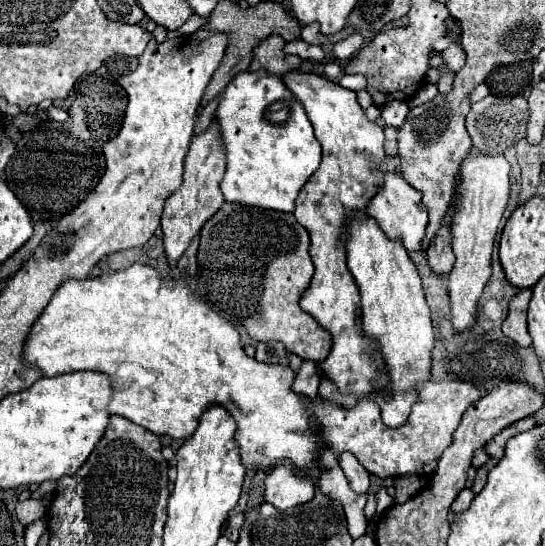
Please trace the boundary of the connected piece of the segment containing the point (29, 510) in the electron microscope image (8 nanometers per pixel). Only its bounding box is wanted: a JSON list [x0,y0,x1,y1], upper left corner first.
[17,500,45,526]

